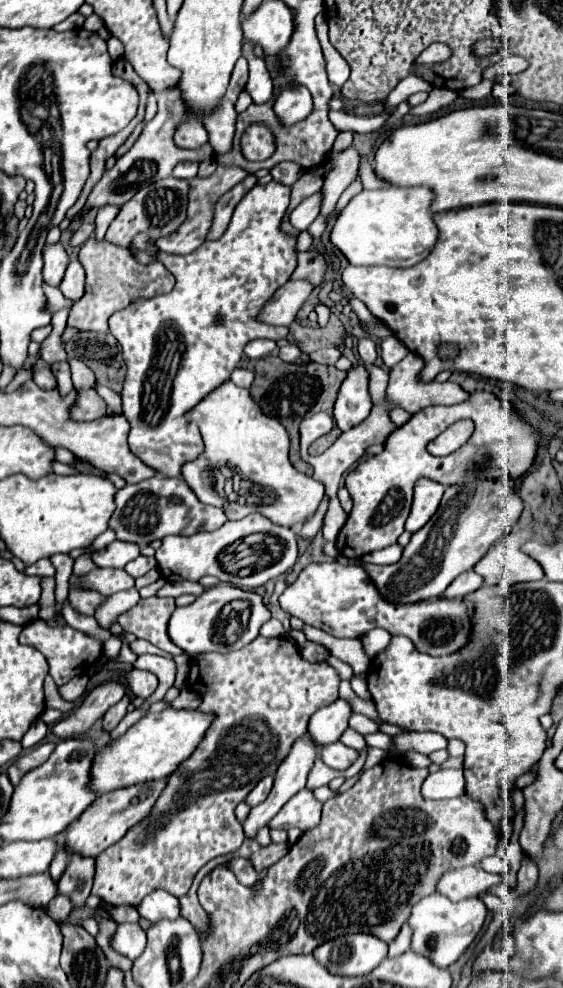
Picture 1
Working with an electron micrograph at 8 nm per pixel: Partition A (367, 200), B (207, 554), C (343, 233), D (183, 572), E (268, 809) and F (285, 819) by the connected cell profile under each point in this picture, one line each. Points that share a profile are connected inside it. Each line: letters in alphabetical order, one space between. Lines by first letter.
A C
B D
E
F

